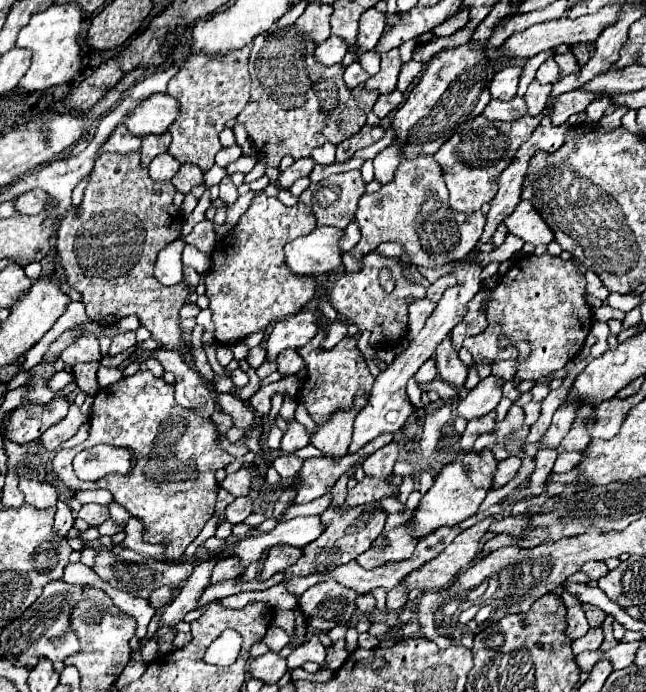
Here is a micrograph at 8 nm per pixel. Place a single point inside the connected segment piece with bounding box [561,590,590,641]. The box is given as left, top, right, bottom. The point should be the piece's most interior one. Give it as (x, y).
(576, 625)

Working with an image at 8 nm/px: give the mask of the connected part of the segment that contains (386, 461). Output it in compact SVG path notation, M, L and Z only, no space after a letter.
M392 441L388 445L384 445L382 449L378 449L374 455L366 457L366 461L362 463L362 469L364 469L366 477L388 479L392 473L392 467L396 463L396 457L398 457L398 443Z

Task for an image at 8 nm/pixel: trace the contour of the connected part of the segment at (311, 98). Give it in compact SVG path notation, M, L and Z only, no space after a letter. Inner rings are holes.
M304 39L304 41L296 41L296 57L270 57L270 65L250 65L252 97L236 119L250 133L256 149L264 153L268 167L278 167L284 155L290 155L294 159L308 157L316 147L324 145L326 141L336 145L342 143L344 139L356 135L362 129L362 125L366 123L366 115L372 111L372 103L376 95L366 93L364 85L348 89L346 83L342 81L342 73L344 73L342 65L322 67L320 63L314 63L312 53L314 53L314 43L310 43L310 39Z

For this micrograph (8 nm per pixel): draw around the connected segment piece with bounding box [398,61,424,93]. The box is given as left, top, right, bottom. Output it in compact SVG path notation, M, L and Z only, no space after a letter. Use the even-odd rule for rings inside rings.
M408 61L408 63L404 63L402 65L402 71L400 71L400 75L398 75L398 89L404 93L406 89L408 89L408 85L412 83L412 79L422 71L422 63L418 63L418 61Z

